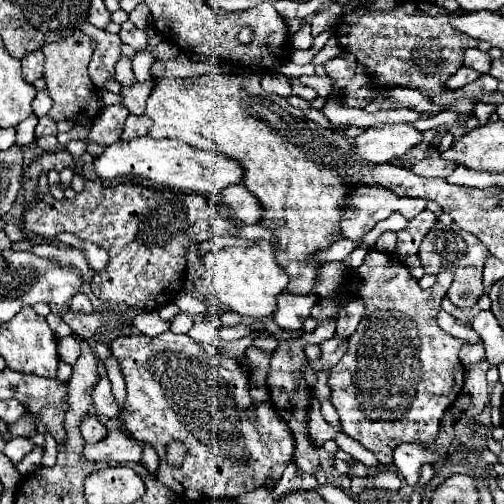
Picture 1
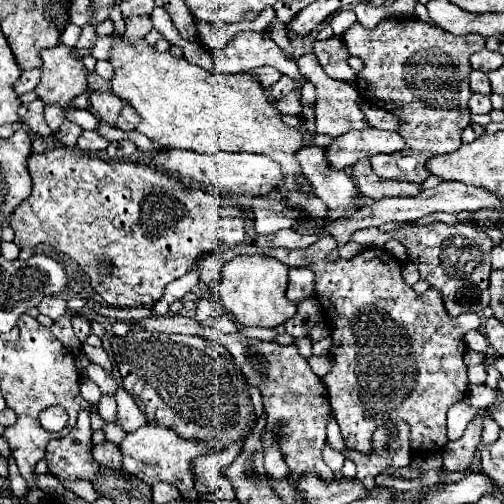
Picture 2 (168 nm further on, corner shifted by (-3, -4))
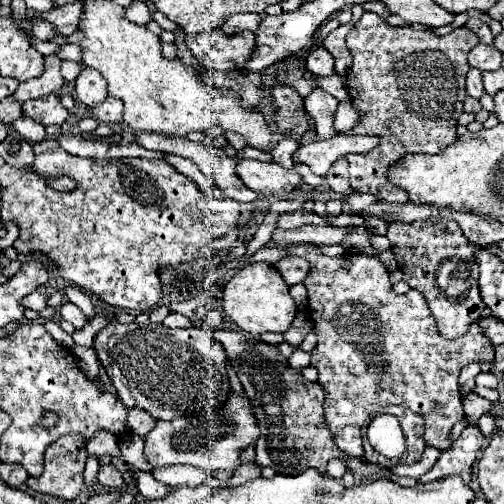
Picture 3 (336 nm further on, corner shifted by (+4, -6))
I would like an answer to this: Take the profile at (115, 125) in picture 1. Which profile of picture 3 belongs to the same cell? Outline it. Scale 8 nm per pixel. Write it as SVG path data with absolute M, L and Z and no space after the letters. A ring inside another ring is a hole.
M85 68L75 82L75 96L87 108L95 108L97 104L107 100L105 88L107 88L107 84L105 84L103 76L99 76L97 70L93 70L93 68Z

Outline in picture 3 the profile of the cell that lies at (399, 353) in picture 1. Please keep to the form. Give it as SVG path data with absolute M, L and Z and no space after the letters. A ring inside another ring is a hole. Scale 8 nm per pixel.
M291 244L287 248L263 246L257 250L249 262L275 264L285 256L299 256L309 262L309 274L305 278L305 288L309 292L309 314L315 322L317 346L311 352L311 366L319 372L319 384L325 390L323 416L333 432L337 446L349 456L363 456L361 448L361 428L367 418L373 416L381 406L397 404L417 412L425 418L425 442L439 450L449 448L447 436L455 422L464 418L461 394L459 394L459 372L469 362L491 362L495 348L485 340L477 322L467 328L467 332L457 340L445 340L435 328L435 320L427 308L427 302L419 290L410 289L404 295L395 294L389 282L389 272L377 256L369 254L345 254L339 258L329 258L321 254L315 244Z

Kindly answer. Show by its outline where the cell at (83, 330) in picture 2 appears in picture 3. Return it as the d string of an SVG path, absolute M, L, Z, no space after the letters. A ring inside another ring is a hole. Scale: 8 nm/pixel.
M65 302L65 304L61 304L61 308L59 308L59 314L61 314L61 318L63 320L67 320L67 322L71 322L77 330L81 330L85 324L87 324L87 320L85 320L85 316L83 316L83 312L75 306L75 304L71 304L71 302Z

